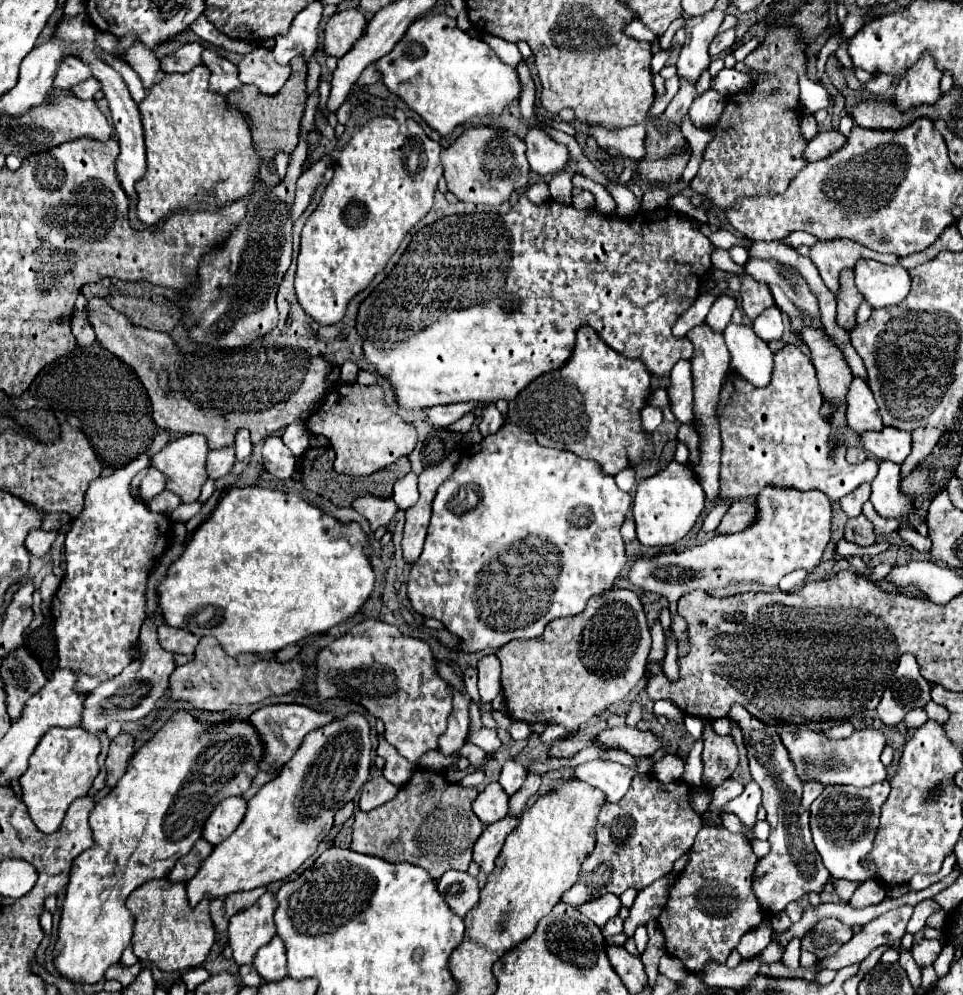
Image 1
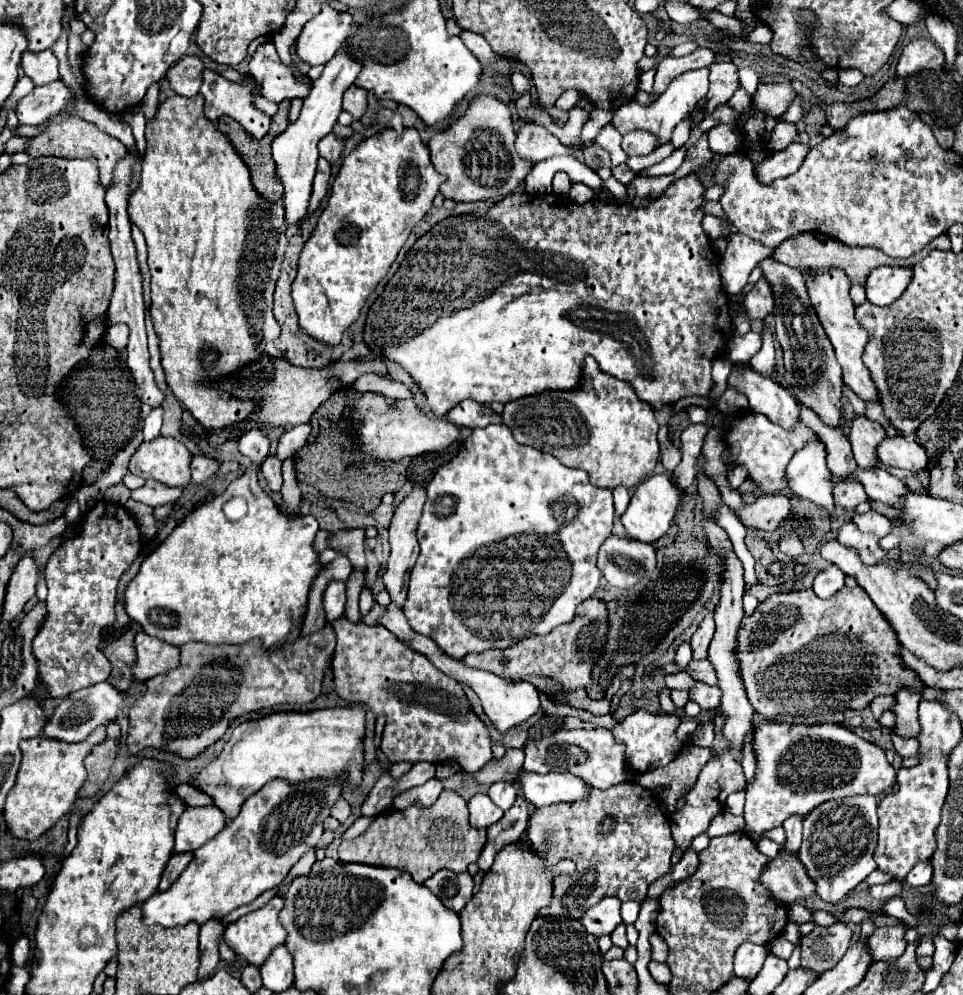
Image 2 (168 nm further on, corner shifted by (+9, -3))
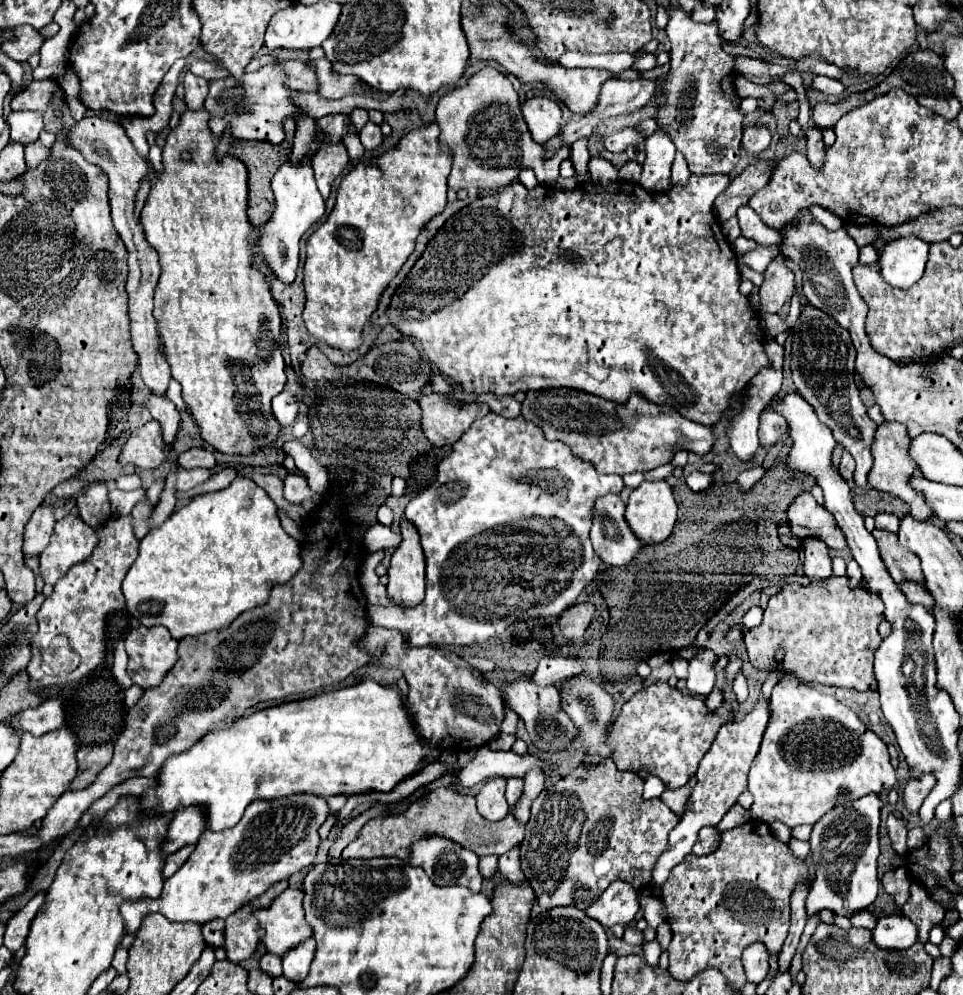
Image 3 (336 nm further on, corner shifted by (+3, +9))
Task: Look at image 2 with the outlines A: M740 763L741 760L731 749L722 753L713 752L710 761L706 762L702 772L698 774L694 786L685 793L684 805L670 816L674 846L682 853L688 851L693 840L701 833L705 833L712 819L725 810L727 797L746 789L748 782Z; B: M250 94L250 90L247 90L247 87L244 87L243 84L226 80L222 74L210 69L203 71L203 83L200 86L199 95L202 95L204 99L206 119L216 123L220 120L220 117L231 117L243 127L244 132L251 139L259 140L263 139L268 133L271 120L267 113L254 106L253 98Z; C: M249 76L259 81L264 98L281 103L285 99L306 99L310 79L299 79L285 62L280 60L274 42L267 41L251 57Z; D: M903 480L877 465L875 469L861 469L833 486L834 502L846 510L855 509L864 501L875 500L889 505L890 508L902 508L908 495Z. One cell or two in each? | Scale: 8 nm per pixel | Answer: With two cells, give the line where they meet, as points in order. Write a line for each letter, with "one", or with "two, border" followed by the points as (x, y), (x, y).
A: one
B: one
C: one
D: two, border (847, 478), (855, 478), (863, 486), (865, 494), (869, 499)

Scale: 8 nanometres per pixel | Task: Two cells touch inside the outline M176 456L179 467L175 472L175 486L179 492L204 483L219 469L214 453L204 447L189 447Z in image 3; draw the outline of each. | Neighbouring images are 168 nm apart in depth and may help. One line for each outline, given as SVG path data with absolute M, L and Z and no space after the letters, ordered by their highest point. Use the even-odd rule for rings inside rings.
M189 447L186 451L176 454L178 466L184 469L204 468L216 471L219 469L214 453L204 447Z
M179 466L177 472L175 472L176 489L179 492L189 491L189 489L207 481L208 478L212 476L213 472L213 470L205 470L204 468L188 470Z

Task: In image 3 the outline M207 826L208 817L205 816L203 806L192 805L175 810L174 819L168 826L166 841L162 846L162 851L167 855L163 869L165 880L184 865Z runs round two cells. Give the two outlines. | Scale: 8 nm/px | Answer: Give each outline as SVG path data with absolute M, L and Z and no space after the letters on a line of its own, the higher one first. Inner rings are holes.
M192 805L178 808L174 812L168 826L166 841L162 846L164 854L171 855L186 845L195 844L200 834L207 829L208 817L205 816L205 808L201 805Z
M195 844L186 845L181 847L180 850L175 851L175 853L166 856L166 864L163 869L163 877L165 880L168 879L168 877L171 877L171 875L174 875L176 871L180 870L180 867L184 865L194 849Z

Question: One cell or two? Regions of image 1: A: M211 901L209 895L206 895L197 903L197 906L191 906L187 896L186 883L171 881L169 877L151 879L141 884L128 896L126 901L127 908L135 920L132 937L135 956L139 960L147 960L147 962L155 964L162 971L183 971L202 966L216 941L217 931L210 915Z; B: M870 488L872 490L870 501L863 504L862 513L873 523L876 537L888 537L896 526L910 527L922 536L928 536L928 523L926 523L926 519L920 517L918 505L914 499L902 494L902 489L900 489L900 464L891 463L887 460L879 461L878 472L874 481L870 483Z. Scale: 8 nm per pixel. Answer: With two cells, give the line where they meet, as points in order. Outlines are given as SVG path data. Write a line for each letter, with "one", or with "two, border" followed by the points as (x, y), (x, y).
A: one
B: two, border (870, 501), (879, 514), (892, 518), (896, 525)

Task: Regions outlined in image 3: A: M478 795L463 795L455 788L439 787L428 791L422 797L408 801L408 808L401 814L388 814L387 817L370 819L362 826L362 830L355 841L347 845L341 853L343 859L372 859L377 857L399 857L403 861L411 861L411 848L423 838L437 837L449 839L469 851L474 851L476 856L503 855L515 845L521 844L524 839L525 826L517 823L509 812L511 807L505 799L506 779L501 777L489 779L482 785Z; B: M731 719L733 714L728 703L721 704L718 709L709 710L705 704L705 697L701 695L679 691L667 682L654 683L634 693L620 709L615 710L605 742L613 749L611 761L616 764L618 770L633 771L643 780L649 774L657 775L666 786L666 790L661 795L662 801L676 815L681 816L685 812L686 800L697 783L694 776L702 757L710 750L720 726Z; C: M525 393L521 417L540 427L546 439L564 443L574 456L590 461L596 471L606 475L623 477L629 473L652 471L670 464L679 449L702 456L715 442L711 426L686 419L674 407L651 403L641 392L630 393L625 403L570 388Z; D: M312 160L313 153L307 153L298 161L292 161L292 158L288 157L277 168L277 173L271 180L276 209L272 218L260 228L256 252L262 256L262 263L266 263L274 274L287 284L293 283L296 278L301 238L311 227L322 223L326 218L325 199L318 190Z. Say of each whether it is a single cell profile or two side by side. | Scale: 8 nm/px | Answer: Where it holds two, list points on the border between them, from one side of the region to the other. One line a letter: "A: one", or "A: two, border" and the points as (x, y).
A: two, border (475, 797), (476, 808), (486, 819), (498, 820), (508, 814)
B: two, border (693, 777), (677, 787), (666, 787)
C: one
D: one

